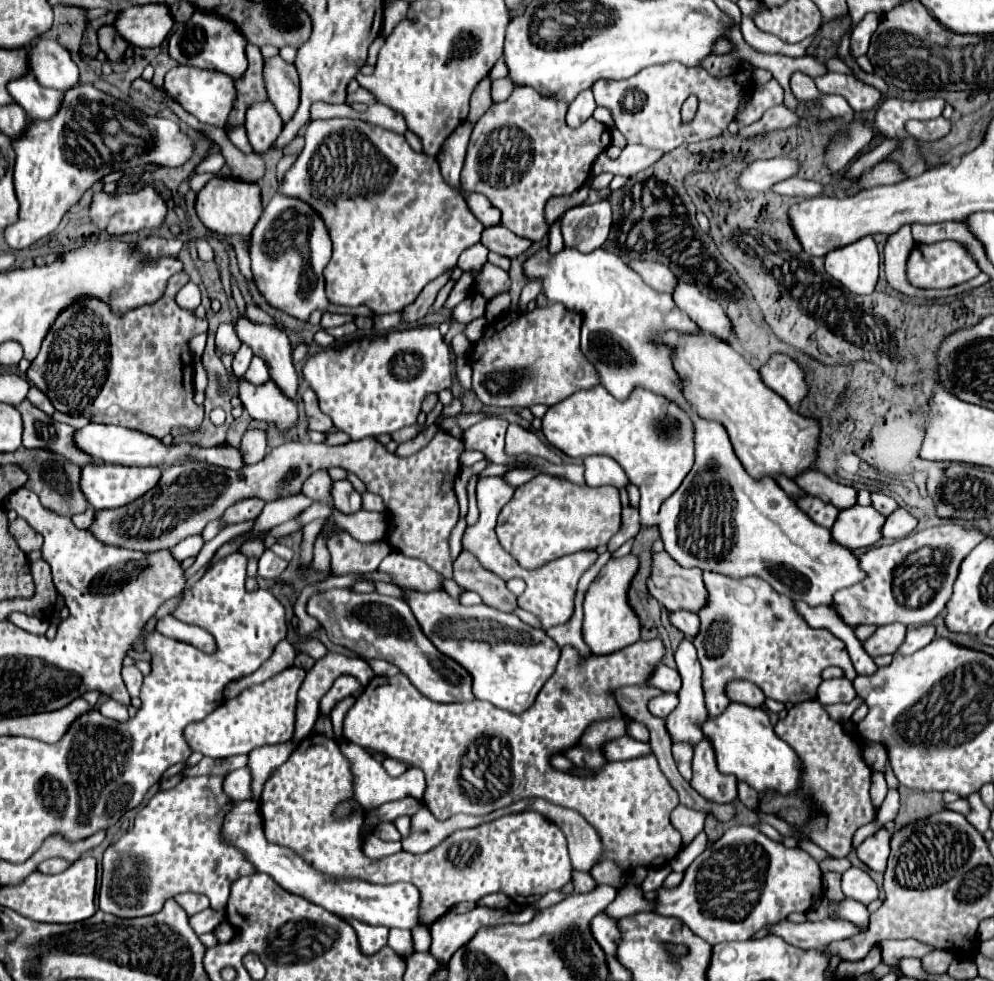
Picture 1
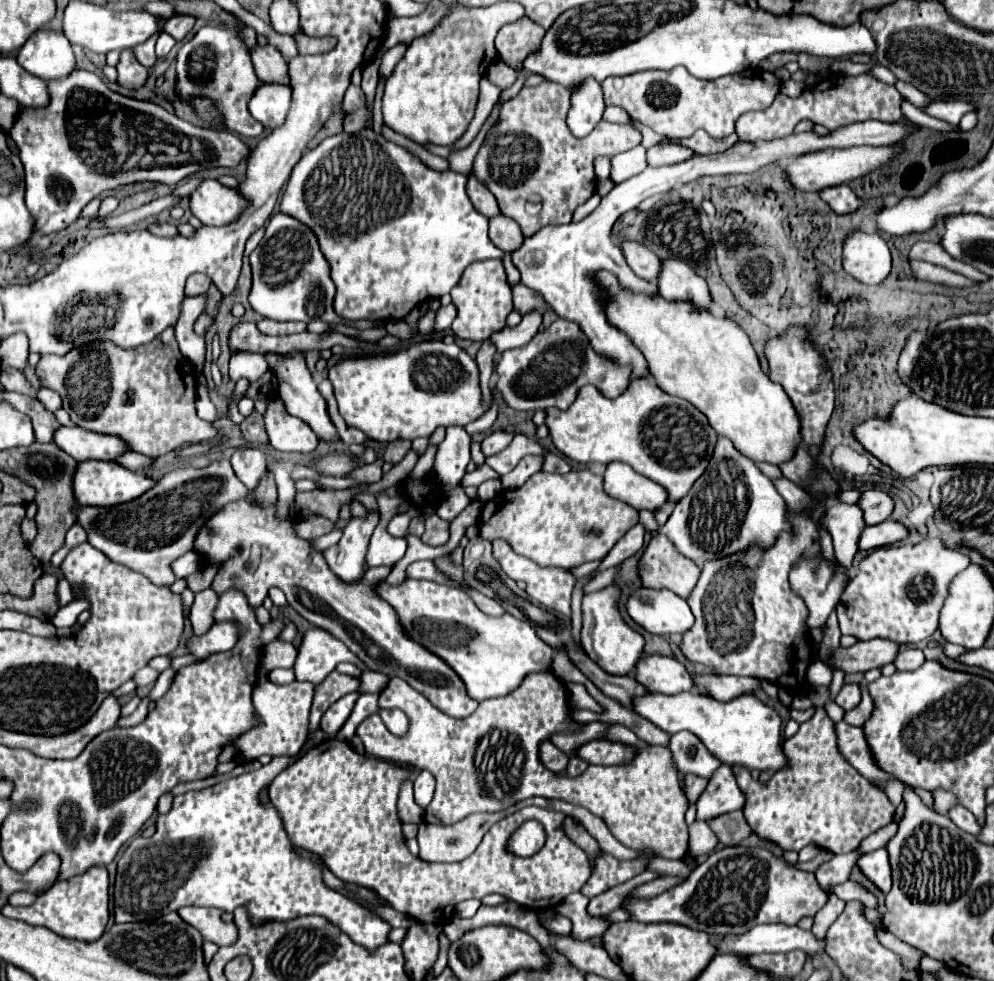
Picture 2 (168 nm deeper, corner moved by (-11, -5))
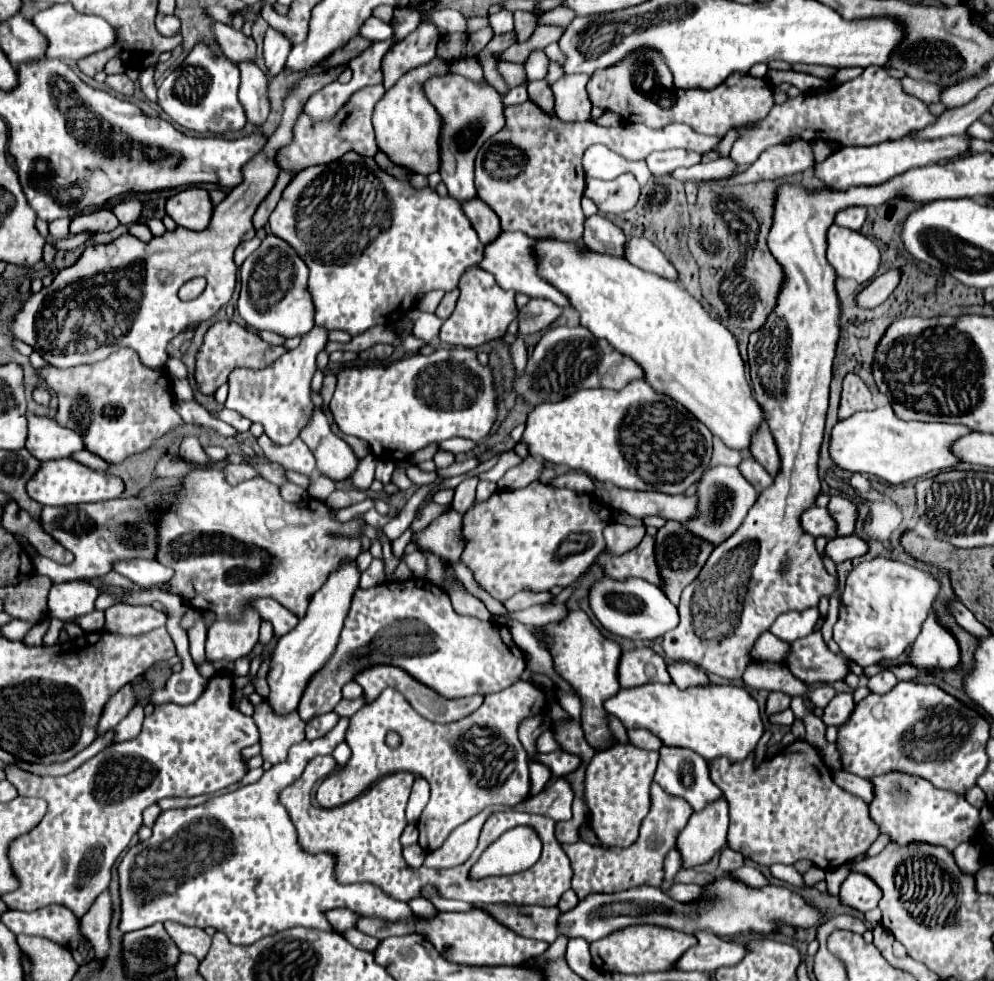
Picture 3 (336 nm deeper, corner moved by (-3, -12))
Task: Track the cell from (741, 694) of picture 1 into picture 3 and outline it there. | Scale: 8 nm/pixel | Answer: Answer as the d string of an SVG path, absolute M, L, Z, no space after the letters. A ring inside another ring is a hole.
M674 663L668 665L668 673L678 689L688 689L688 687L700 687L700 685L712 685L712 681L706 677L704 671L690 663Z

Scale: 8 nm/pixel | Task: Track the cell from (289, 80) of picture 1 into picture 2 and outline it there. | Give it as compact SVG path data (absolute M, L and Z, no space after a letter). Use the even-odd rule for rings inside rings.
M268 42L256 44L248 52L252 56L252 64L260 82L288 84L288 64L274 46L270 46Z

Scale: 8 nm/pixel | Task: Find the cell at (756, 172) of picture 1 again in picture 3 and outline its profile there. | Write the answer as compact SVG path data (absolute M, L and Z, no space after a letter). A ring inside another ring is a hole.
M956 135L946 139L934 139L934 141L918 141L918 139L902 137L896 141L884 141L884 143L864 145L864 147L840 147L832 155L828 155L826 161L814 165L814 177L820 179L822 185L832 191L846 191L852 185L880 185L908 169L942 163L956 155L966 153L968 151L966 137L968 135Z

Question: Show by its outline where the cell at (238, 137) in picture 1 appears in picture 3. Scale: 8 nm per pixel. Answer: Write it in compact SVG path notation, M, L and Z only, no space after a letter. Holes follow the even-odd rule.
M198 41L186 55L180 67L176 67L158 87L158 103L178 125L202 133L224 135L228 131L240 131L246 125L242 105L238 103L240 69L224 55L214 55L210 45Z

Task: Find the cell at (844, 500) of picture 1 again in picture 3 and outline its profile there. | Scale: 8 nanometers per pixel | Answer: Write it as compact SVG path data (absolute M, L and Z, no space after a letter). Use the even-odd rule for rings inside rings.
M762 427L762 431L758 431L758 435L754 435L754 443L750 445L752 457L772 475L778 475L780 469L780 453L778 447L774 443L774 437L770 433L768 427Z

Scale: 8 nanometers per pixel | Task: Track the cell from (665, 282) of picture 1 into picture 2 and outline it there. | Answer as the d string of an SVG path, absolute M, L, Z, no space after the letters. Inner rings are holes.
M622 240L620 242L620 248L624 252L624 258L626 258L626 264L632 268L632 272L648 282L654 282L656 276L658 276L658 270L660 270L660 260L658 256L648 250L644 244L640 242L634 242L634 240Z

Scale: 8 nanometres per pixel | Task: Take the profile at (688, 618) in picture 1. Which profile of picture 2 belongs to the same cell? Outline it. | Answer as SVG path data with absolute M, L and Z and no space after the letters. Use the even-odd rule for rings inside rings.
M638 588L626 600L628 616L650 634L682 634L694 624L694 616L680 596L670 590Z

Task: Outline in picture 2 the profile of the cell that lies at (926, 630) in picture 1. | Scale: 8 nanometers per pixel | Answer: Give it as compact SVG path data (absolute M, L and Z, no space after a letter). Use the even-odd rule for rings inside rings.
M906 648L902 650L896 658L894 658L894 666L898 672L906 672L906 670L916 670L918 666L922 666L922 650L918 648Z

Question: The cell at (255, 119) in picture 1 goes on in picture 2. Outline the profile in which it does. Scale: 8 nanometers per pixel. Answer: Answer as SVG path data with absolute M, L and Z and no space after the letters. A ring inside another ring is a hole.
M260 84L248 104L250 114L268 130L280 126L290 108L290 88L282 84Z

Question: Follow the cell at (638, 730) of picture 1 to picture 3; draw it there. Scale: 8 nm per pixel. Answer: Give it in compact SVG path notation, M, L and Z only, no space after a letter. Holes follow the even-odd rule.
M630 729L628 731L628 741L634 743L636 747L652 749L652 751L658 751L662 747L662 741L656 735L650 735L650 731L640 731L640 729Z

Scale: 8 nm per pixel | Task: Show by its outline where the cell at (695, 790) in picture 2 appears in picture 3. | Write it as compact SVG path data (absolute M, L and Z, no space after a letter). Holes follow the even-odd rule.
M652 783L650 797L652 797L652 807L650 807L650 813L646 815L646 819L642 821L640 837L634 845L630 845L626 849L602 847L602 845L590 847L590 843L582 843L582 841L564 845L564 851L574 869L572 889L576 891L578 899L584 899L586 895L592 895L592 893L624 891L624 889L638 887L638 885L654 885L654 887L662 885L664 857L676 845L676 837L686 827L694 809L690 807L690 803L686 803L686 799L668 795L666 791L662 791L662 787L658 787L658 783Z

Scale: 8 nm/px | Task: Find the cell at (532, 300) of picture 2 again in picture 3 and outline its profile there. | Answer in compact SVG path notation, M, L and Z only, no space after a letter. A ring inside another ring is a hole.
M530 299L518 311L518 331L520 335L530 335L540 329L546 329L554 319L562 315L562 309L546 299Z

